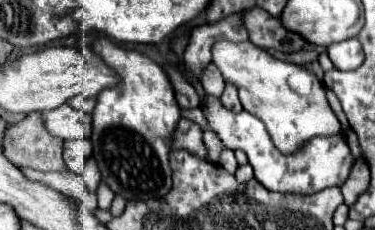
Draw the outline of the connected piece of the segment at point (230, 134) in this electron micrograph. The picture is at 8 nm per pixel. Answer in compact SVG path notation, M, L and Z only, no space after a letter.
M206 95L206 119L210 129L222 139L222 143L228 149L242 149L248 155L250 165L254 167L254 177L260 181L266 189L278 191L278 193L294 193L294 195L312 195L322 189L334 187L334 185L344 185L348 179L354 157L350 153L350 147L344 139L344 135L332 135L332 137L314 137L306 141L298 151L290 155L282 155L276 145L272 143L264 123L250 115L248 111L232 113L226 111L218 99L210 99Z

